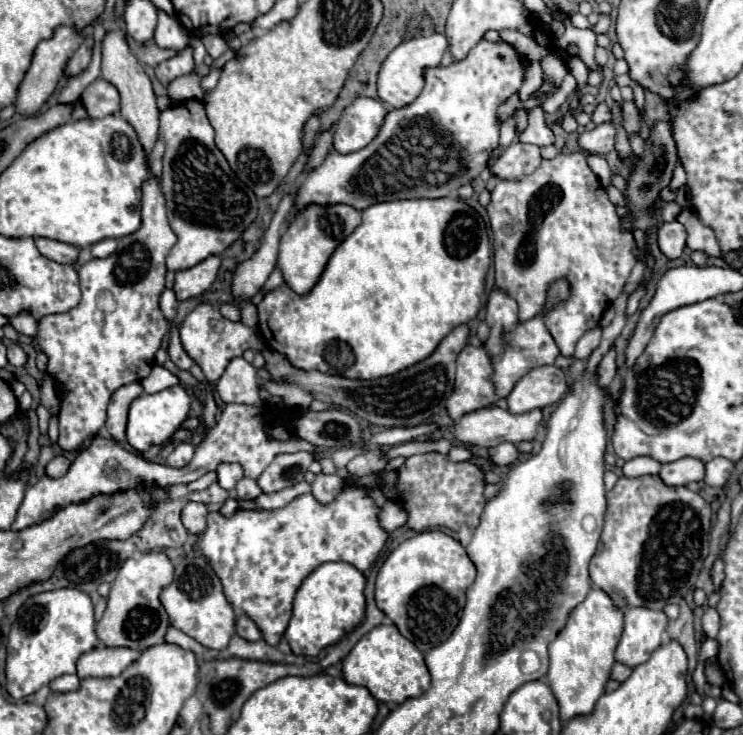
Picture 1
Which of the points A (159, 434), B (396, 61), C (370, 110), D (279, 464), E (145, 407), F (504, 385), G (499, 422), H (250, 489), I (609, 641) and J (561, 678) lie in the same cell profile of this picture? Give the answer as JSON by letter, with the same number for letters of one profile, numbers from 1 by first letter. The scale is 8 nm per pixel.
{"A":1,"B":2,"C":3,"D":4,"E":1,"F":5,"G":6,"H":7,"I":8,"J":8}

